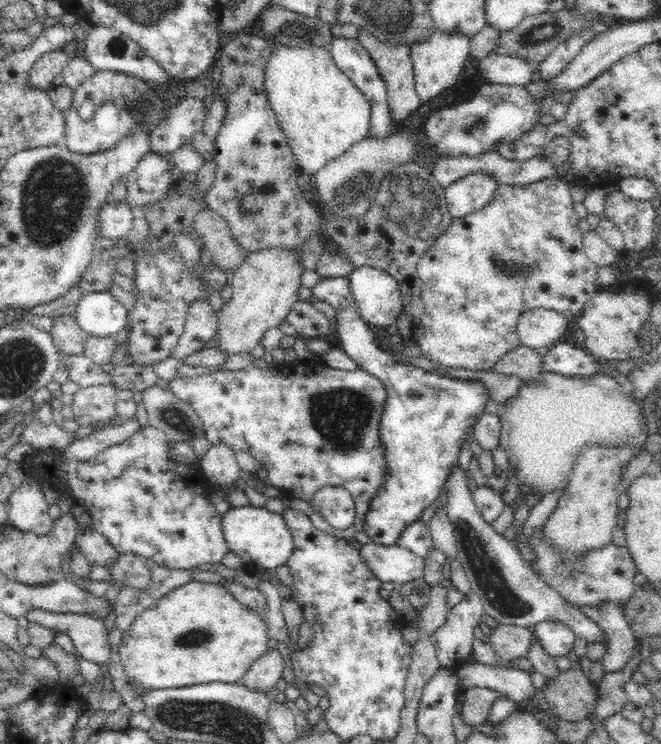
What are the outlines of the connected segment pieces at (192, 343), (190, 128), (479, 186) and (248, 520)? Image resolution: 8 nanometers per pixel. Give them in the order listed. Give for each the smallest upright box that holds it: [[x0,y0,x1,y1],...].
[[174,300,218,358],[149,97,206,155],[445,172,497,219],[222,505,294,572]]

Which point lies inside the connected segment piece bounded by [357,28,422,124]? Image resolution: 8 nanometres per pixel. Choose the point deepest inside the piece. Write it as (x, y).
(394, 64)

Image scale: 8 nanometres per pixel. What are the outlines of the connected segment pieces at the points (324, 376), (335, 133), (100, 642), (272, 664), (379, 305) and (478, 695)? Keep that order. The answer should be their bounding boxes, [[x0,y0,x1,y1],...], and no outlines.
[[166,358,387,540],[264,44,370,174],[25,608,110,665],[241,648,284,692],[350,266,403,331],[461,687,501,727]]

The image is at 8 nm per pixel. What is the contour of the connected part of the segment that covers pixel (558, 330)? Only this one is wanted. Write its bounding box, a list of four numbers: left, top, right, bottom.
[516,309,570,352]

